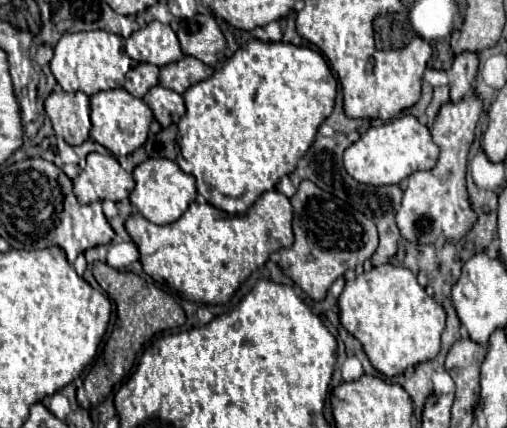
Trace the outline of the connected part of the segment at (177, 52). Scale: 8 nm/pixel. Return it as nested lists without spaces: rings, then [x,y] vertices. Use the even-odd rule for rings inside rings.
[[[152,21],[146,27],[134,31],[126,39],[124,47],[134,61],[152,63],[156,67],[164,67],[184,57],[176,33],[170,25],[164,25],[160,21]]]

